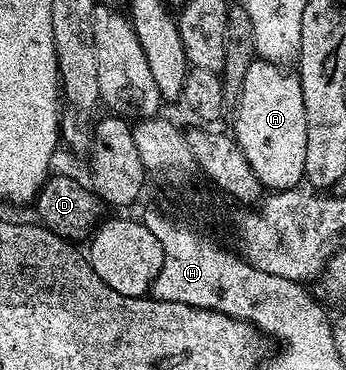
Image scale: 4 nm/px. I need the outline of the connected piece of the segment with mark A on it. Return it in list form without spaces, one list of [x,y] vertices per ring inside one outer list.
[[[256,59],[248,67],[248,75],[244,75],[244,87],[238,96],[238,103],[233,110],[234,131],[232,137],[237,141],[244,159],[252,167],[256,179],[270,191],[293,189],[303,184],[306,172],[304,171],[304,155],[308,151],[308,127],[304,115],[304,95],[298,82],[297,72],[291,71],[281,64]]]

